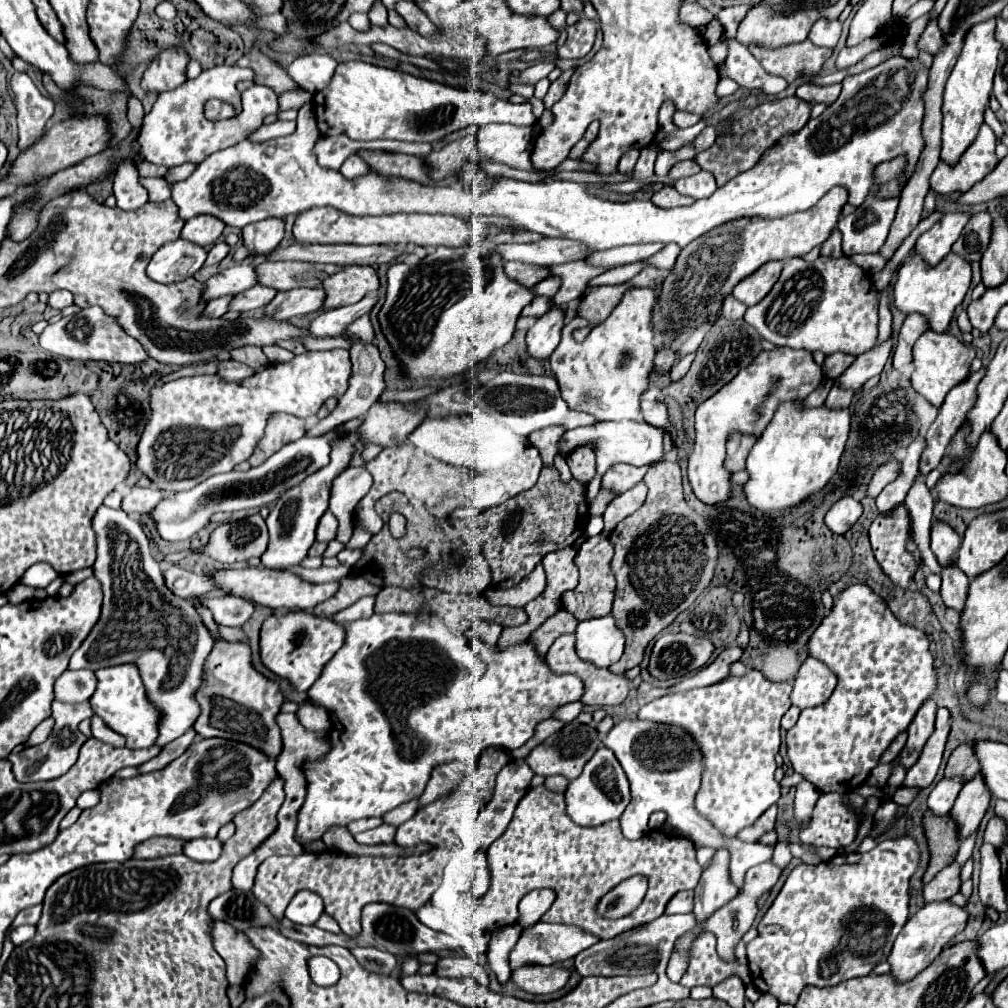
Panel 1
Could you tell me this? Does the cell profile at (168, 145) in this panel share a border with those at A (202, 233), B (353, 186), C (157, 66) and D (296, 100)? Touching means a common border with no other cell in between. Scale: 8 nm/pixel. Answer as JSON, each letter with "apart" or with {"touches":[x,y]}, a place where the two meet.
{"A":"apart","B":{"touches":[223,149]},"C":{"touches":[174,88]},"D":{"touches":[277,103]}}

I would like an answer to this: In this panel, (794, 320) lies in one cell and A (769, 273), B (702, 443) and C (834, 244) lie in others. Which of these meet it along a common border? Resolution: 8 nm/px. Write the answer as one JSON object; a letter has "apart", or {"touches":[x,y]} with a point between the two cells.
{"A":{"touches":[770,288]},"B":{"touches":[795,348]},"C":{"touches":[832,257]}}

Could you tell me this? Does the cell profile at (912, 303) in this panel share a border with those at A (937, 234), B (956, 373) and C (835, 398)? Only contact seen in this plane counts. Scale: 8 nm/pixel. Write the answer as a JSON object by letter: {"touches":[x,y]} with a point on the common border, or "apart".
{"A":{"touches":[929,263]},"B":{"touches":[937,331]},"C":"apart"}

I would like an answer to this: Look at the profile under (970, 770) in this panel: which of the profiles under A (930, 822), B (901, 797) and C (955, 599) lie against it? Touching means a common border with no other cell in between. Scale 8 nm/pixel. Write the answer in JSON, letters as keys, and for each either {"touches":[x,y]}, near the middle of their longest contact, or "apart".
{"A":"apart","B":"apart","C":"apart"}

